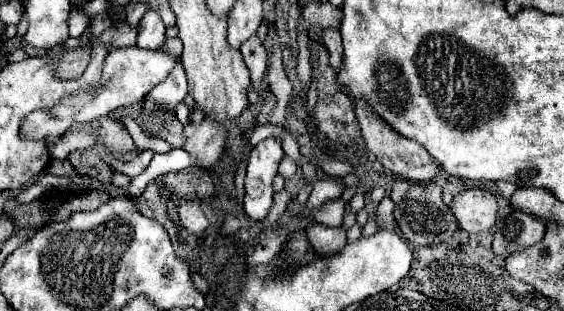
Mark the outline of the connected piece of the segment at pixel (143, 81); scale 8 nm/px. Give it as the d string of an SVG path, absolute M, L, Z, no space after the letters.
M133 46L133 48L115 48L105 58L103 76L101 76L101 84L99 84L97 90L93 90L89 94L67 96L55 108L51 108L49 112L35 110L33 114L29 114L23 120L21 136L31 138L31 140L61 136L61 134L65 134L67 130L71 130L77 124L85 124L85 122L97 120L99 116L107 116L115 108L133 106L135 102L141 102L145 98L145 94L153 86L161 84L169 76L169 70L173 70L173 66L179 64L179 62L181 62L179 56L171 56L171 54L163 52L163 50L143 50L143 48L137 48L137 46Z

